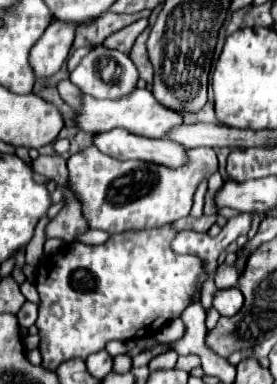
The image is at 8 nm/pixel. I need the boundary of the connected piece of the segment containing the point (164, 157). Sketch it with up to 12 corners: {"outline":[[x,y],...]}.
{"outline":[[122,128],[94,136],[94,146],[118,160],[178,166],[186,150],[170,140]]}

